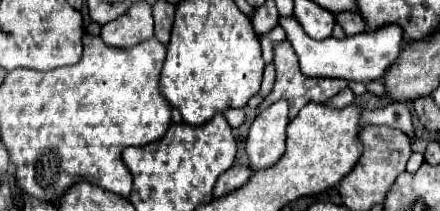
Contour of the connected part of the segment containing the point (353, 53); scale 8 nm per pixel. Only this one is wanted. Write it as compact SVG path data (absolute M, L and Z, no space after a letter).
M293 16L281 18L281 26L287 32L287 40L293 44L295 54L299 56L299 66L305 76L323 76L323 78L343 78L347 82L363 82L369 84L373 80L381 80L385 72L393 66L393 62L399 58L399 52L405 44L403 30L397 24L387 24L377 30L365 30L363 34L345 36L343 40L337 40L329 36L327 40L313 40L309 38L299 22L295 22Z

